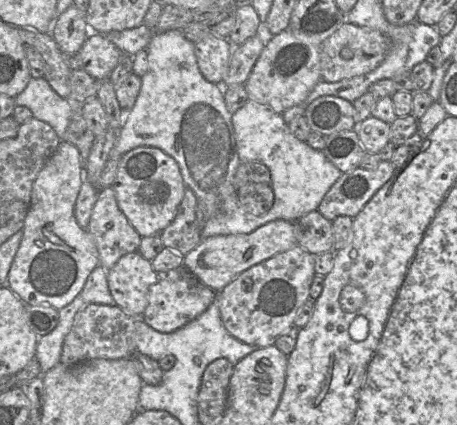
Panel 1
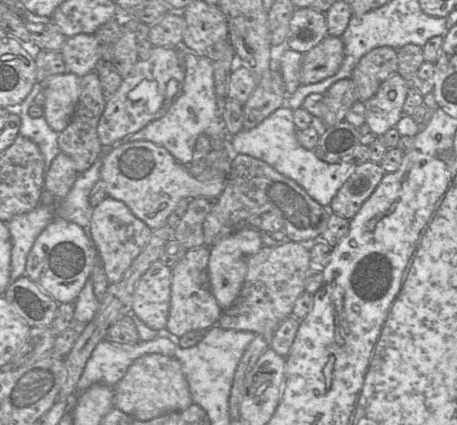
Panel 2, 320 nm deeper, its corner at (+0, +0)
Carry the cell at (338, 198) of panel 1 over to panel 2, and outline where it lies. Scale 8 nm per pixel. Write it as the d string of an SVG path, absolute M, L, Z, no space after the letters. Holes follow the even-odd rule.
M371 161L354 166L353 172L333 197L329 211L347 220L353 219L377 189L386 172Z

